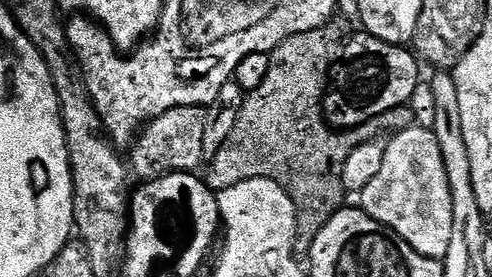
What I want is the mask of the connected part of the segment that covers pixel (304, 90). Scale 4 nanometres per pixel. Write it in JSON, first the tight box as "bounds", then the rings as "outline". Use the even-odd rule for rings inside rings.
{"bounds":[204,20,415,256],"outline":[[[331,20],[321,26],[319,30],[300,32],[296,36],[285,38],[275,48],[270,54],[268,76],[264,76],[260,88],[249,91],[243,97],[242,107],[236,116],[236,124],[232,128],[228,140],[224,140],[220,152],[216,152],[216,156],[209,159],[208,165],[205,167],[207,170],[206,174],[204,173],[204,181],[215,192],[224,188],[232,188],[244,180],[256,180],[257,178],[267,178],[280,184],[280,188],[284,188],[284,192],[288,192],[288,196],[296,208],[299,227],[303,231],[310,230],[308,234],[299,233],[294,239],[294,253],[298,256],[309,255],[310,245],[314,243],[314,234],[310,232],[317,232],[337,210],[343,209],[342,169],[348,156],[352,156],[352,152],[356,152],[356,148],[360,148],[360,144],[373,142],[383,136],[399,134],[415,125],[413,112],[409,105],[404,105],[392,108],[388,112],[376,116],[372,121],[365,122],[363,126],[355,126],[352,130],[328,128],[326,116],[322,112],[323,95],[318,94],[317,88],[310,82],[298,82],[294,86],[294,74],[323,73],[322,75],[325,75],[328,70],[326,58],[334,60],[339,57],[348,37],[348,31],[346,31],[345,24],[338,21]]]}

